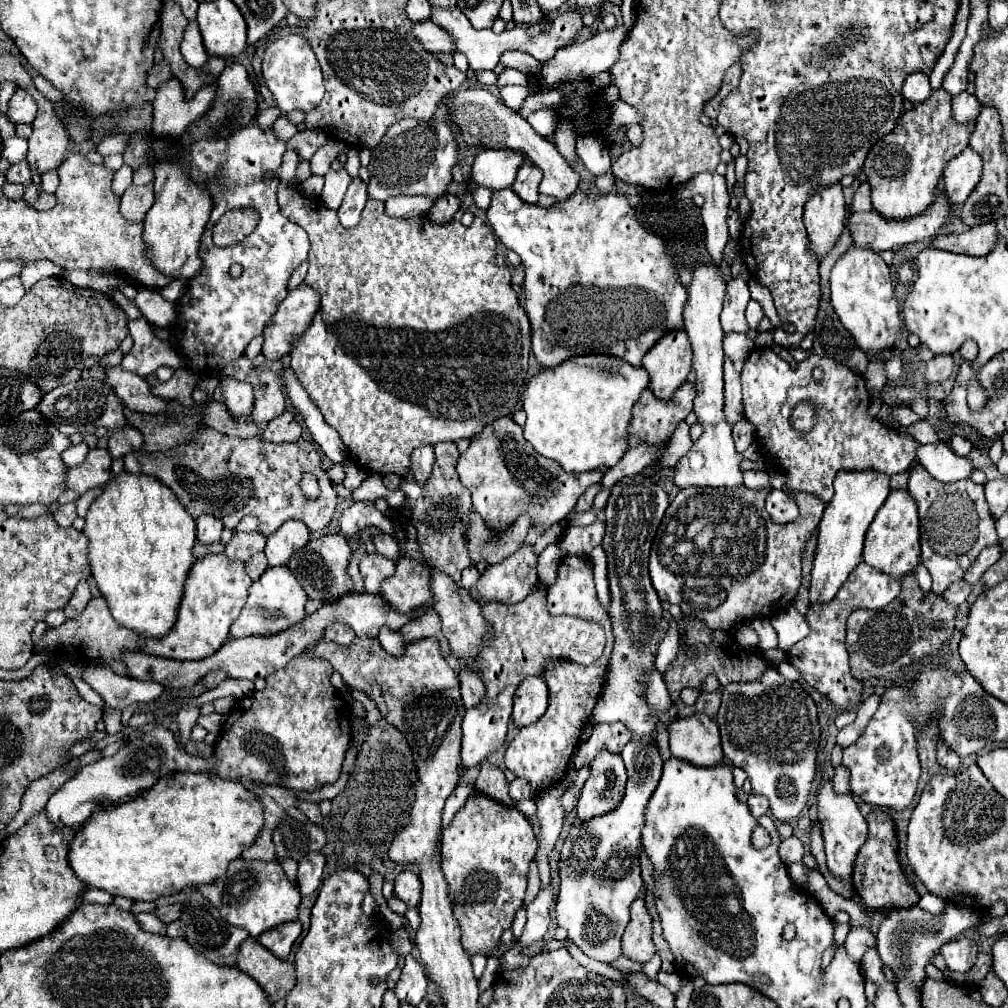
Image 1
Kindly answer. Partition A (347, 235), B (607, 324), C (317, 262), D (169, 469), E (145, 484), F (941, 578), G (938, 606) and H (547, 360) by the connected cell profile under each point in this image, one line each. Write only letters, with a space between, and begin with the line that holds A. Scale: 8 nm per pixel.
A C
B H
D
E
F
G

